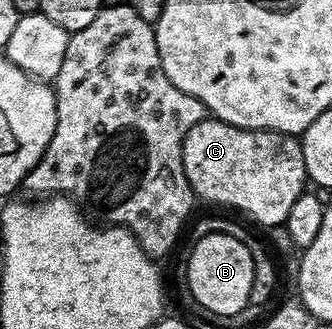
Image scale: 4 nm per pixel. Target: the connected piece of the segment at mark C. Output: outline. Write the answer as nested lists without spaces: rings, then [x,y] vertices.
[[[206,117],[183,141],[183,169],[194,196],[225,207],[238,207],[265,227],[284,224],[291,205],[307,187],[300,138],[278,131],[252,131]]]

